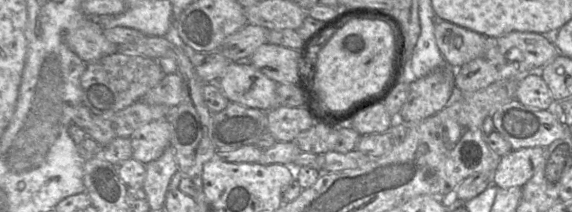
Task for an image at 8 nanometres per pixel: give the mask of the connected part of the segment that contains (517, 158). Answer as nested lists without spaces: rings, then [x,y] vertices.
[[[543,147],[511,150],[501,157],[492,173],[492,184],[498,188],[522,187],[534,174],[544,154]]]

